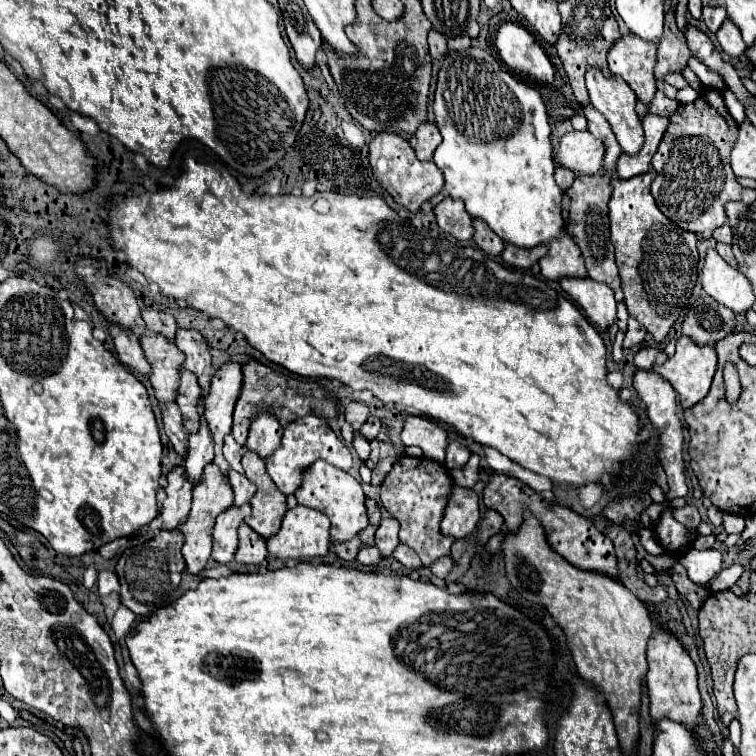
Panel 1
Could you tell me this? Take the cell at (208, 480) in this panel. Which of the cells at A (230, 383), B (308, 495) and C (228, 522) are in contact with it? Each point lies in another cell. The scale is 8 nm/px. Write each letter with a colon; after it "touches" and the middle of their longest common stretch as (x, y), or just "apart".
A: touches (219, 468)
B: apart
C: touches (213, 527)

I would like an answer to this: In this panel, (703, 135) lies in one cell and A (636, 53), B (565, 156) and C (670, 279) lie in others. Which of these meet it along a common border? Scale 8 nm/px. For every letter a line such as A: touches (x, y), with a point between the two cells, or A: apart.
A: apart
B: apart
C: touches (664, 213)

